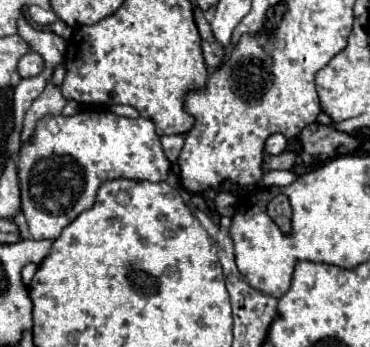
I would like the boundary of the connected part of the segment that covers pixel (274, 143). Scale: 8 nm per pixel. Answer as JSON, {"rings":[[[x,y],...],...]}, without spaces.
{"rings":[[[276,133],[276,135],[268,137],[268,141],[266,141],[266,153],[278,155],[278,153],[282,153],[286,149],[286,145],[288,145],[288,139],[284,135]]]}

